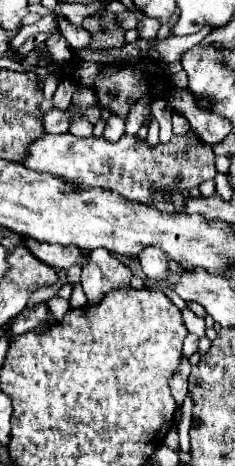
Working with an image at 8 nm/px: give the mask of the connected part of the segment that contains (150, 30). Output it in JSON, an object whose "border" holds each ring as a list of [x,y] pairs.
{"border":[[[143,18],[139,24],[137,24],[137,30],[139,30],[139,38],[143,40],[153,40],[157,36],[157,30],[159,30],[159,20],[155,18]]]}

